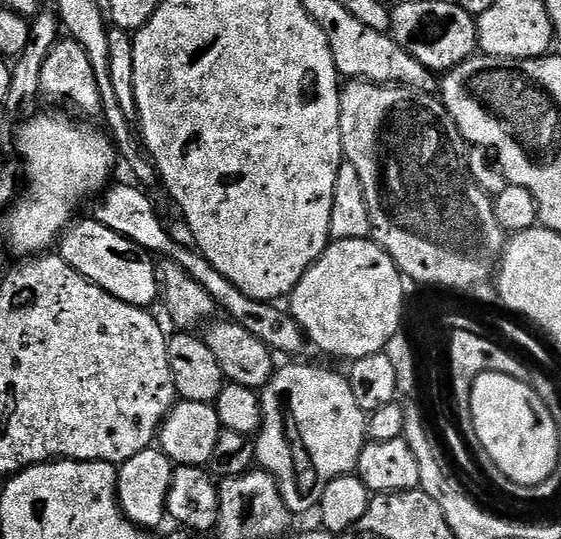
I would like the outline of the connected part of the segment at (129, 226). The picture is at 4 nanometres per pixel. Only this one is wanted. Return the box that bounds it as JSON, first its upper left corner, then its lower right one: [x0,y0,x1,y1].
[92,184,304,354]

